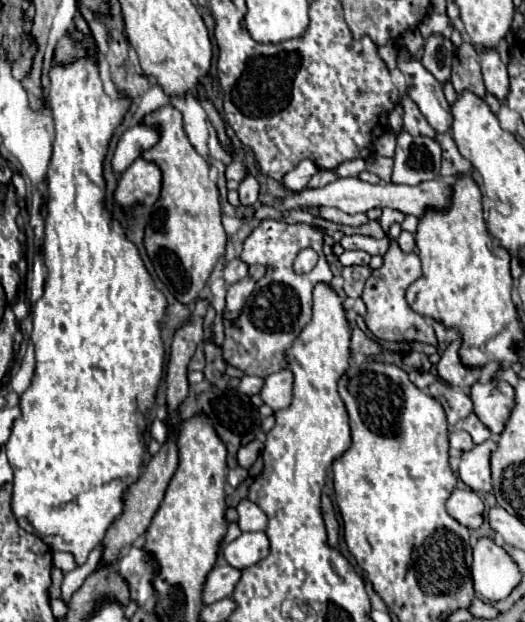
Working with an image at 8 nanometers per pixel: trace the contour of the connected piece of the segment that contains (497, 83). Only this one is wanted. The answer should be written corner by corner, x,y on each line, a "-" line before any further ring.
480,49
480,65
484,75
486,91
490,91
496,99
506,99
508,95
508,69
500,61
500,55
496,49

